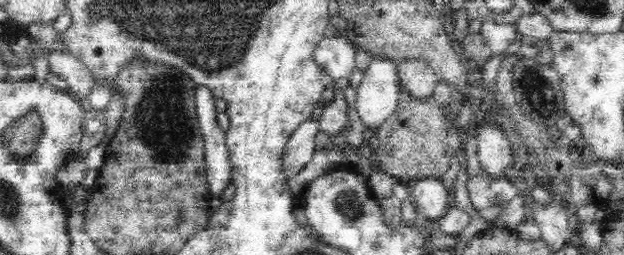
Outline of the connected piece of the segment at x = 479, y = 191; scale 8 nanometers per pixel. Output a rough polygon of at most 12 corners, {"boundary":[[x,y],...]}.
{"boundary":[[477,175],[467,191],[479,211],[509,205],[519,191],[505,177]]}

